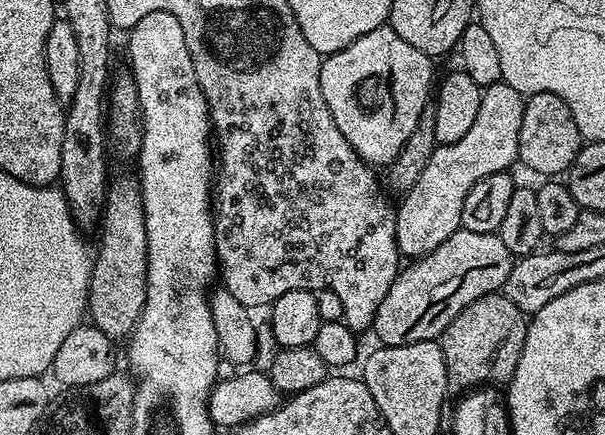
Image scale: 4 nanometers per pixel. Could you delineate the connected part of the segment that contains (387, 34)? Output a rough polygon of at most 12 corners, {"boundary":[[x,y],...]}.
{"boundary":[[389,24],[323,58],[341,136],[386,167],[432,97]]}

